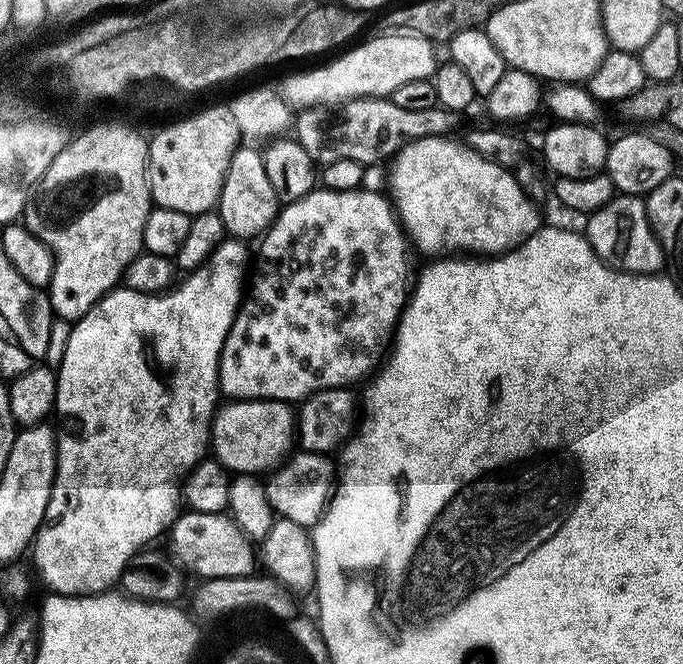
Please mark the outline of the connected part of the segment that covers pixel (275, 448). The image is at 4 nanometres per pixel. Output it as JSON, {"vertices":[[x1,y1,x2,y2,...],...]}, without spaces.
{"vertices":[[237,400,223,405,212,422,211,455,232,474,275,469,294,448,294,412,288,408,283,400]]}

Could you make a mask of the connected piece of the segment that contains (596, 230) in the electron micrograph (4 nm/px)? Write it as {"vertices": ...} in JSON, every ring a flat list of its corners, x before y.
{"vertices":[[617,194,606,206,587,217,586,235,590,246,606,264,622,272,656,274,666,264,666,253,652,223,648,220,648,205,641,197]]}

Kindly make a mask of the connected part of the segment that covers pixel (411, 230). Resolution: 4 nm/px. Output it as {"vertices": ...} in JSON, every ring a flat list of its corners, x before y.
{"vertices":[[431,136,430,138,422,138,421,140,409,140,404,147,396,153,394,163,396,165,392,168,392,192,394,197,394,207,400,217,400,221,407,235,410,237,411,243,416,244,424,252,436,252,432,254,452,254,455,248,462,248,463,253,466,254,503,254,513,248,516,248,525,240,530,239,535,232,539,232,542,227,540,221,540,212,537,201,532,200,531,197,525,194,522,186,517,182,515,175,509,169,503,168,500,164,495,164,492,160,487,160,482,154,475,152,473,148,469,148,467,143,460,144,456,138,449,138,448,136]]}

